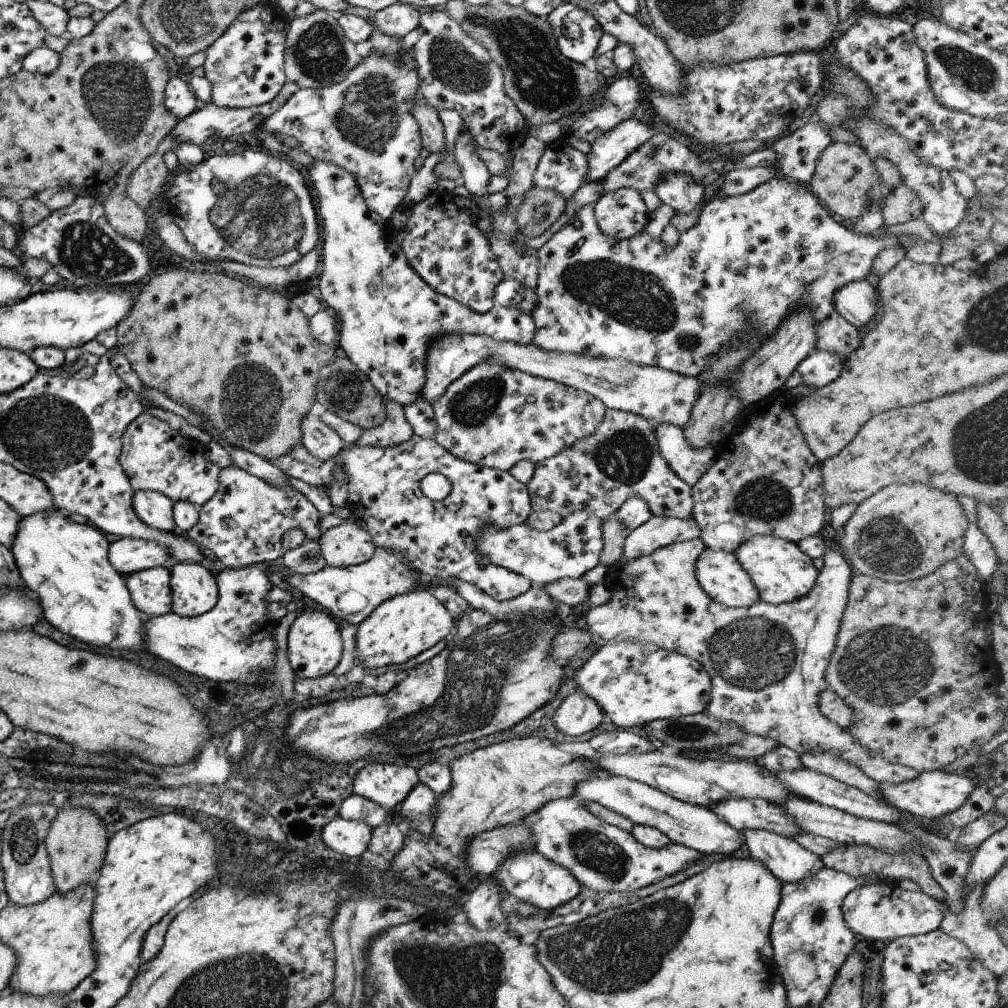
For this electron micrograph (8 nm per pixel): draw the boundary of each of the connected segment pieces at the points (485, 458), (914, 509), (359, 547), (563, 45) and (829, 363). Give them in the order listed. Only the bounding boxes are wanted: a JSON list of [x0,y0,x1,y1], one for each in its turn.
[[432,361,607,471],[836,483,968,583],[318,520,377,568],[547,2,603,64],[784,350,843,390]]

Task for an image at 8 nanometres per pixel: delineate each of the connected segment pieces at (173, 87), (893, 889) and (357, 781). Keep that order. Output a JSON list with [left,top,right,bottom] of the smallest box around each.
[[164,77,197,119],[841,883,944,941],[353,762,419,810]]

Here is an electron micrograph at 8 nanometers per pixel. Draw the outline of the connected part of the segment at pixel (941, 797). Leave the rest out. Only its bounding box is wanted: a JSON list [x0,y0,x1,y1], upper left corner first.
[879,770,976,819]

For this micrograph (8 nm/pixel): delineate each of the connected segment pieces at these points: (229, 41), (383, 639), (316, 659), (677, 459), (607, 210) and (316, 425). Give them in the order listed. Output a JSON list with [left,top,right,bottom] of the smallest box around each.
[[205,2,288,109],[355,588,456,669],[286,612,343,679],[654,423,717,487],[593,188,649,245],[301,413,350,461]]

